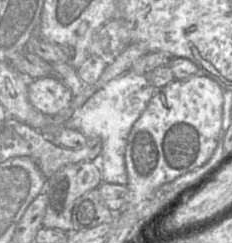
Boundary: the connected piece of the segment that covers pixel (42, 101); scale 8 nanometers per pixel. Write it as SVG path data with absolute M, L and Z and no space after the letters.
M54 76L29 80L28 97L31 104L45 115L56 115L72 102L70 88Z

